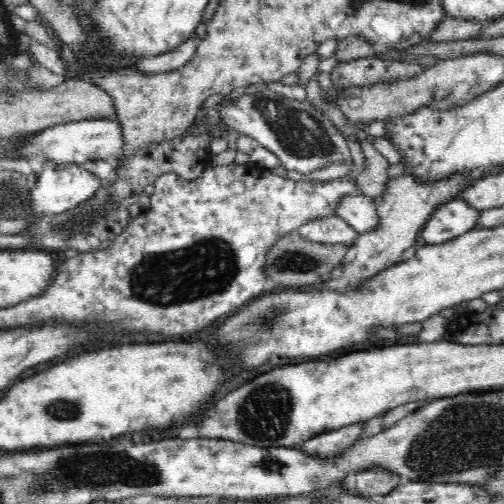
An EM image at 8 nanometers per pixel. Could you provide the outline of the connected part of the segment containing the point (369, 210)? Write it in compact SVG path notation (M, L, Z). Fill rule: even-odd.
M354 194L338 202L334 215L344 219L358 234L364 234L380 224L376 201L364 194Z

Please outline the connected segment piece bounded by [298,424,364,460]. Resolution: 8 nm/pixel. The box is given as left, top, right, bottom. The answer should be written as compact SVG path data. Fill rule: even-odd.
M350 424L330 432L324 432L304 444L300 444L302 451L313 454L317 458L338 458L348 447L358 441L364 432L364 424Z

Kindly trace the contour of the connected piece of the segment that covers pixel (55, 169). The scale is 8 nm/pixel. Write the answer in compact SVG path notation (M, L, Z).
M46 161L42 164L42 171L36 174L36 179L30 184L31 207L40 218L46 214L70 211L79 204L93 200L102 183L101 179L81 165L58 165L54 161Z

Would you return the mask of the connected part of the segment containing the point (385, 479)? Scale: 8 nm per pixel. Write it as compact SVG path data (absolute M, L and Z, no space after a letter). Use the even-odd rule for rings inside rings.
M369 469L356 474L357 494L366 499L384 498L400 484L402 480L398 475L384 469Z

